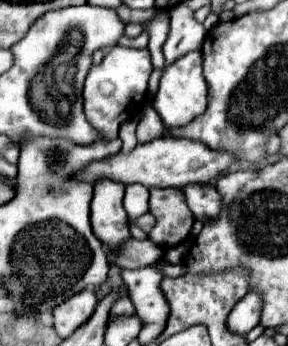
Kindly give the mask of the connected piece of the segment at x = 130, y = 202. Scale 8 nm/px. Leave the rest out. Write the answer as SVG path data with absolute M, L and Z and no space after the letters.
M140 184L126 186L126 196L124 196L124 208L130 218L138 218L148 212L148 188Z

